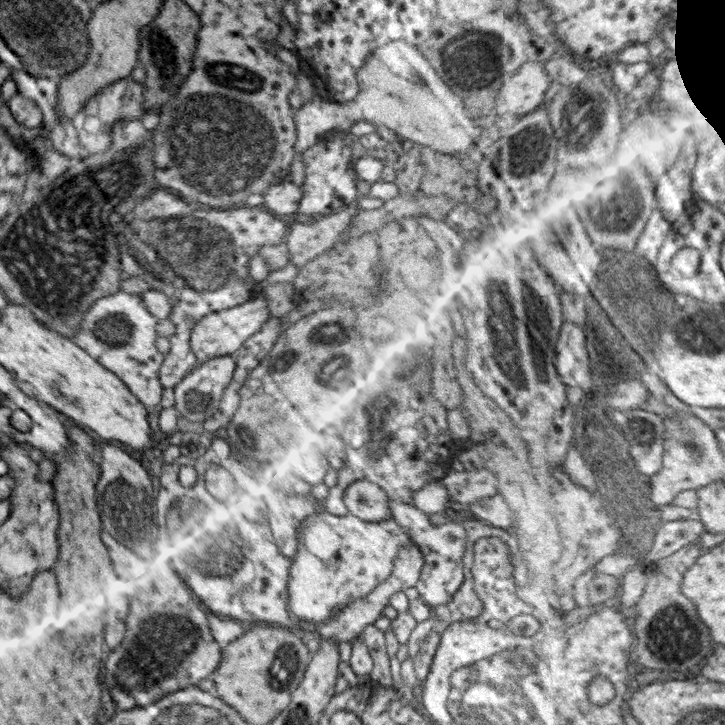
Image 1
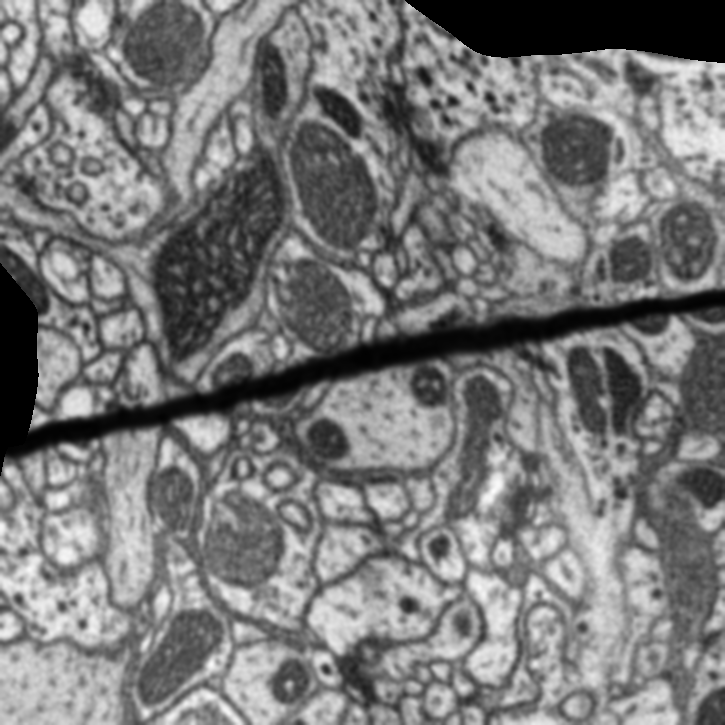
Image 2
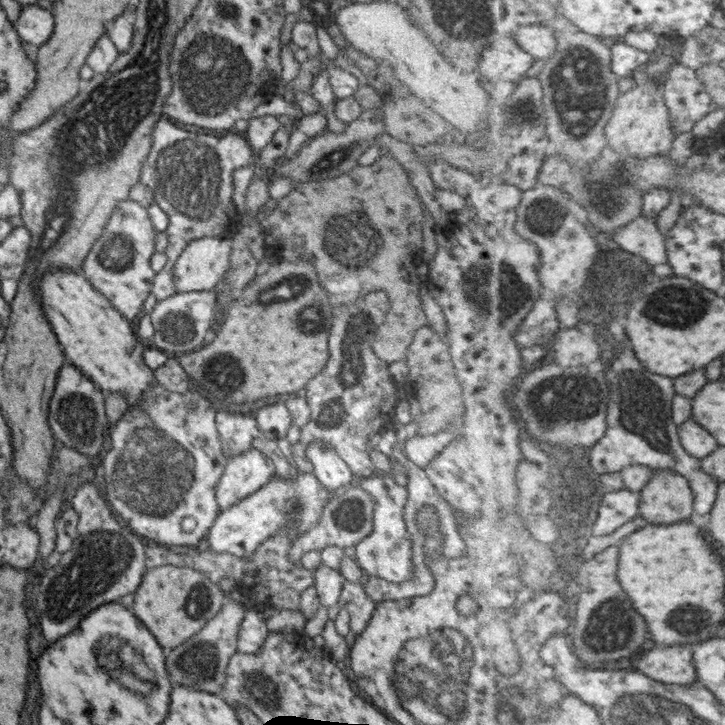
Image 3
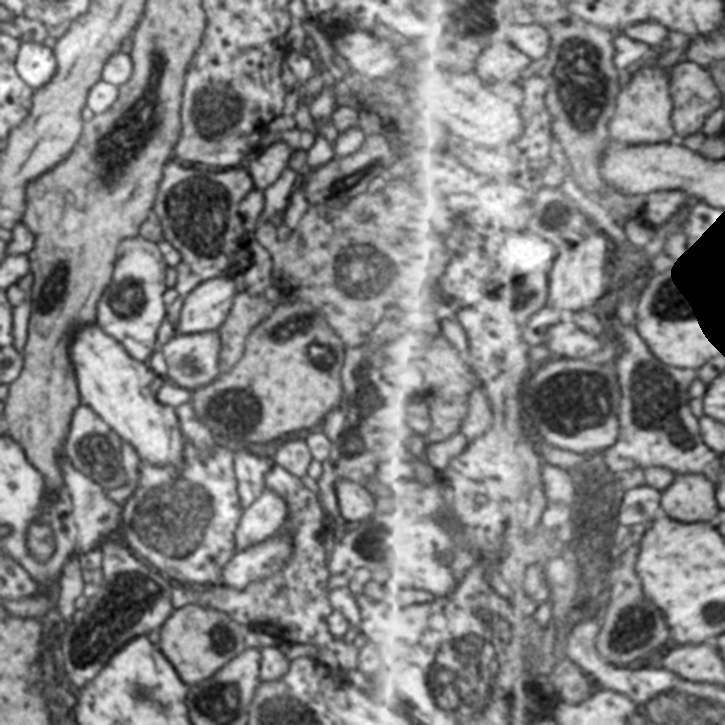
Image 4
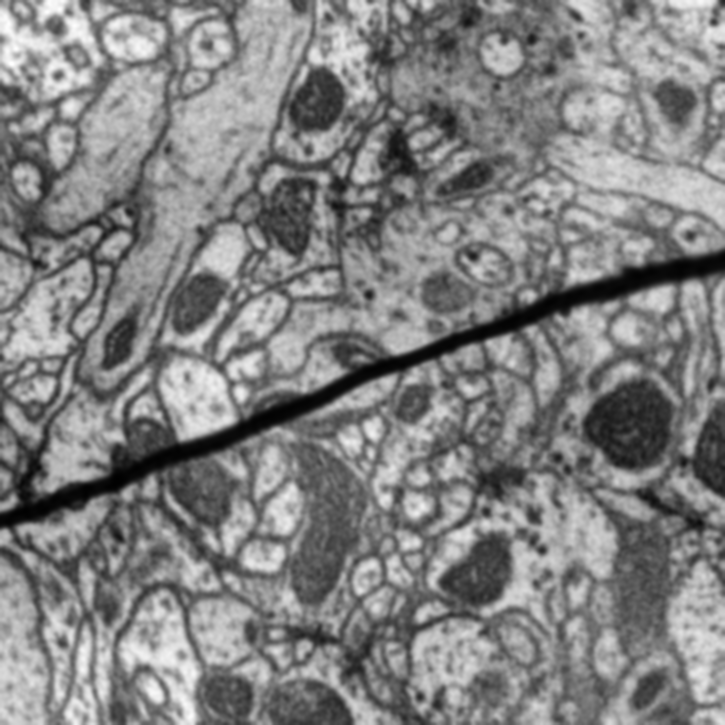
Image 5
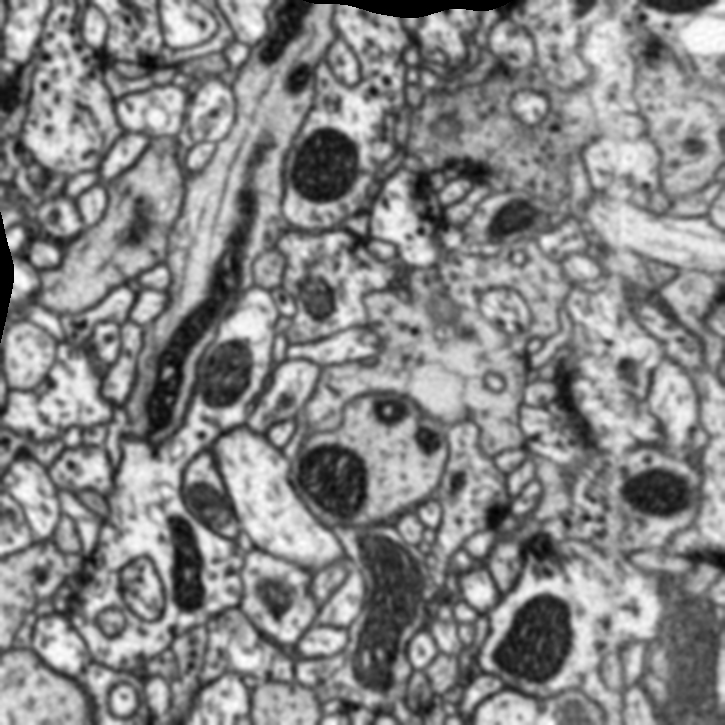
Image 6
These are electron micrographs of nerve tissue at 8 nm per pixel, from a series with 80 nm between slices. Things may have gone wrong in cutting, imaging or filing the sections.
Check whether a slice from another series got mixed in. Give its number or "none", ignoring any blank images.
none

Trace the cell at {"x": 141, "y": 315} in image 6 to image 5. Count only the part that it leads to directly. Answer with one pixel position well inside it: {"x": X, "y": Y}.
{"x": 117, "y": 241}

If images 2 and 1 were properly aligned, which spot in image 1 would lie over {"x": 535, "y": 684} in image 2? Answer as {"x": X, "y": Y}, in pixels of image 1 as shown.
{"x": 482, "y": 602}

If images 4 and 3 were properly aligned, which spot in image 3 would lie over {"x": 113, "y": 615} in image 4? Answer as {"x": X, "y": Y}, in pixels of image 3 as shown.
{"x": 88, "y": 575}

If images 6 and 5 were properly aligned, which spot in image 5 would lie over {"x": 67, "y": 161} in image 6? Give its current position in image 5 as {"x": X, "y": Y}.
{"x": 38, "y": 82}

